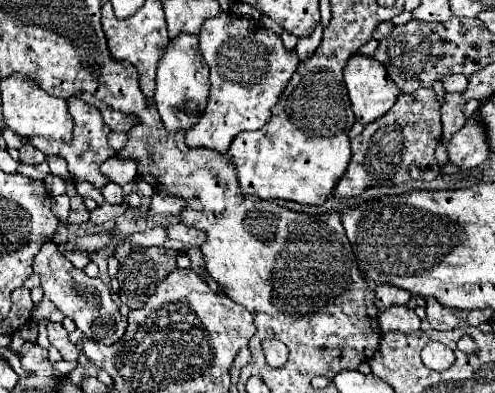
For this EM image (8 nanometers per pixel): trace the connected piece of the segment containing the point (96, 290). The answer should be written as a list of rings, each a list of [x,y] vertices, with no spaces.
[[[49,241],[41,247],[33,263],[33,271],[41,277],[45,297],[51,299],[63,315],[71,317],[75,325],[85,333],[85,337],[99,341],[103,345],[113,345],[123,337],[127,329],[127,319],[121,317],[119,307],[111,299],[109,287],[101,279],[91,279],[85,275],[83,269],[73,267],[73,263],[59,253],[55,241]]]

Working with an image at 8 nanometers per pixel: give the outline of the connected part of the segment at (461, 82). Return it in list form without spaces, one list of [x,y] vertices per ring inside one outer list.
[[[451,75],[443,79],[443,87],[447,93],[463,93],[467,87],[467,77],[465,75]]]

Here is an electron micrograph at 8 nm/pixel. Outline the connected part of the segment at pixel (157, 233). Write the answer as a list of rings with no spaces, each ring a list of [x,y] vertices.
[[[153,227],[149,231],[143,231],[143,233],[135,233],[131,235],[129,239],[133,239],[133,243],[139,243],[139,245],[163,245],[169,237],[167,237],[167,231],[165,227]]]

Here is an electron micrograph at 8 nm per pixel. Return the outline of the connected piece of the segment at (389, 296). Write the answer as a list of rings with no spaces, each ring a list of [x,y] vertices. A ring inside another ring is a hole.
[[[389,283],[377,285],[377,289],[375,289],[375,305],[379,309],[391,307],[391,305],[405,305],[409,299],[411,299],[409,291],[399,289],[399,287],[393,287]]]

